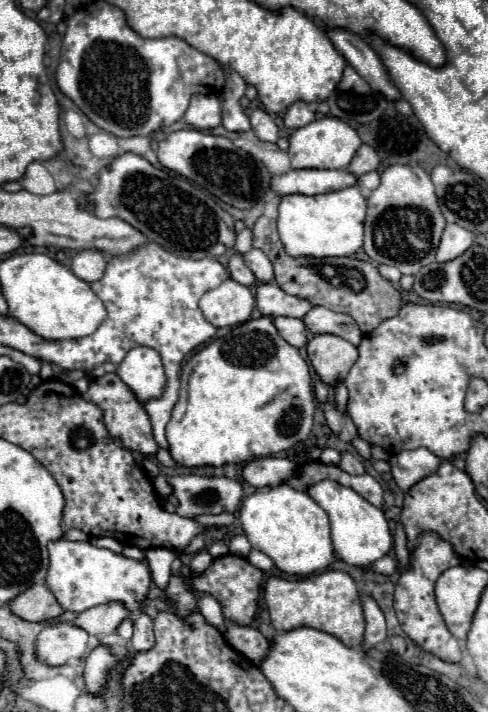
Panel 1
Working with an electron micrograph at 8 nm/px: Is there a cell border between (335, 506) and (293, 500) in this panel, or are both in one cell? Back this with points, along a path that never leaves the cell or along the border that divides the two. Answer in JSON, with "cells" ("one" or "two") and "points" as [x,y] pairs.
{"cells":"two","points":[[308,493],[329,516],[331,539],[339,559]]}

